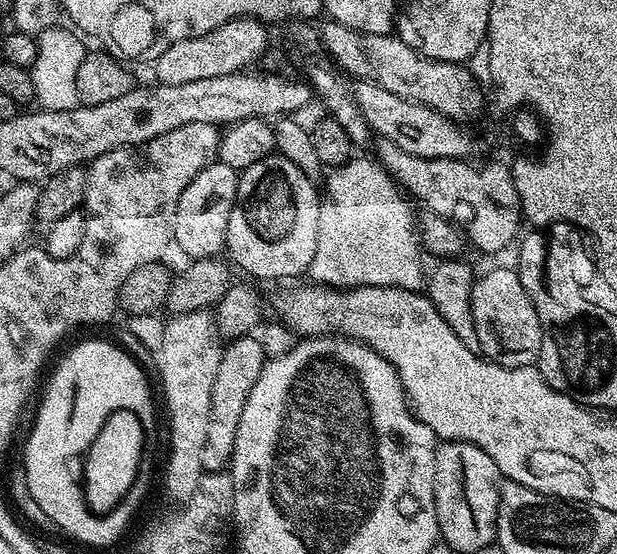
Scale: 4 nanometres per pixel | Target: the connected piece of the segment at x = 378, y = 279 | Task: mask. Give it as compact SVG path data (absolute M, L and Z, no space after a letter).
M351 156L349 161L337 166L331 172L334 174L326 181L326 193L324 189L324 196L320 201L316 255L312 255L312 263L308 270L309 280L328 285L331 289L400 287L421 290L424 285L423 250L420 248L419 234L418 237L414 234L414 217L410 214L411 202L404 196L398 182L386 174L377 160L370 158L369 161L366 157L358 156Z

